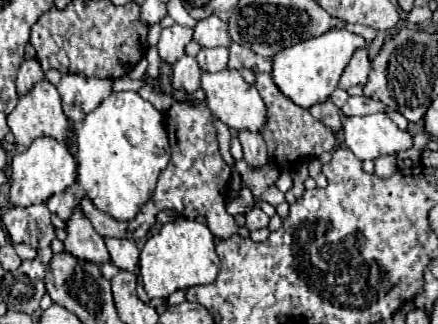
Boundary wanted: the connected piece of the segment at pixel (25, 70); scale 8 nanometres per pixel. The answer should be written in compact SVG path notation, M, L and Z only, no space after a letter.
M25 59L21 63L21 69L17 73L17 93L19 95L25 95L37 81L41 81L45 75L43 75L43 69L39 65L37 59Z

